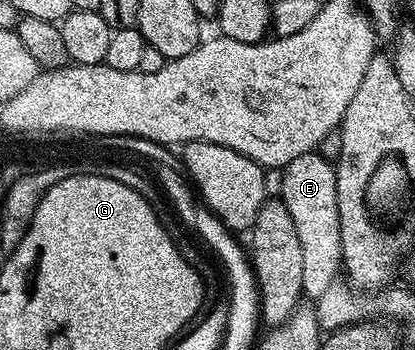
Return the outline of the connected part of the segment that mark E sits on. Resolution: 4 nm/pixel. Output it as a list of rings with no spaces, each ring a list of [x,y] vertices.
[[[312,151],[303,153],[283,169],[280,200],[287,206],[298,231],[298,240],[302,245],[302,284],[303,295],[310,300],[320,298],[327,288],[337,283],[338,272],[341,273],[343,258],[341,256],[341,220],[338,218],[336,171],[333,163],[321,153]]]

